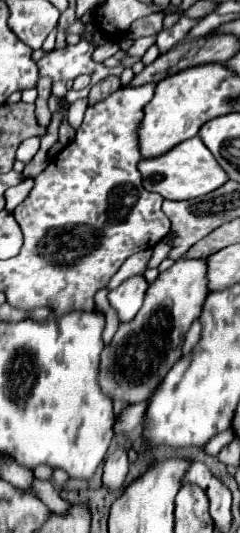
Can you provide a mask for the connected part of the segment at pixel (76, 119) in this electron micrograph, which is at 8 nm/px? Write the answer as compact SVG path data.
M80 98L76 100L72 106L70 106L70 112L68 112L68 124L72 124L72 128L78 128L82 124L82 118L84 118L84 110L88 108L88 100L86 98Z

